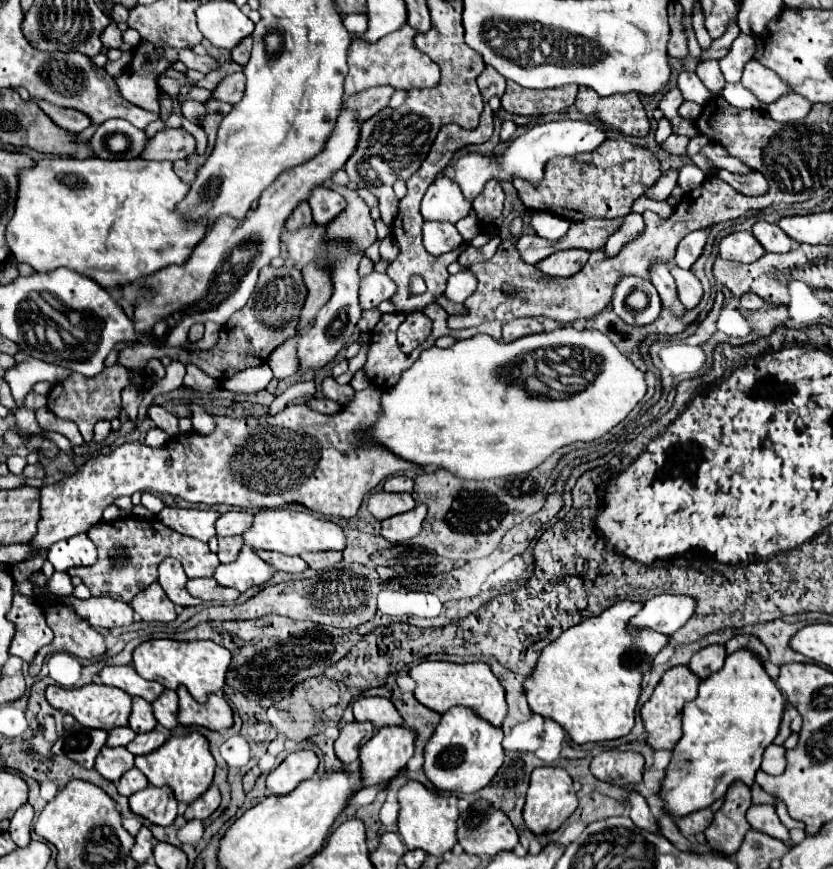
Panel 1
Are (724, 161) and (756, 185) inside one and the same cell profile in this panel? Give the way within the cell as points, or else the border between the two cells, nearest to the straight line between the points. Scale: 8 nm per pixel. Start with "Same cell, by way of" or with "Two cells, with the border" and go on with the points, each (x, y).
Two cells, with the border (718, 170), (725, 169), (726, 171), (731, 171), (732, 173), (739, 174), (746, 174), (749, 173), (751, 170)

